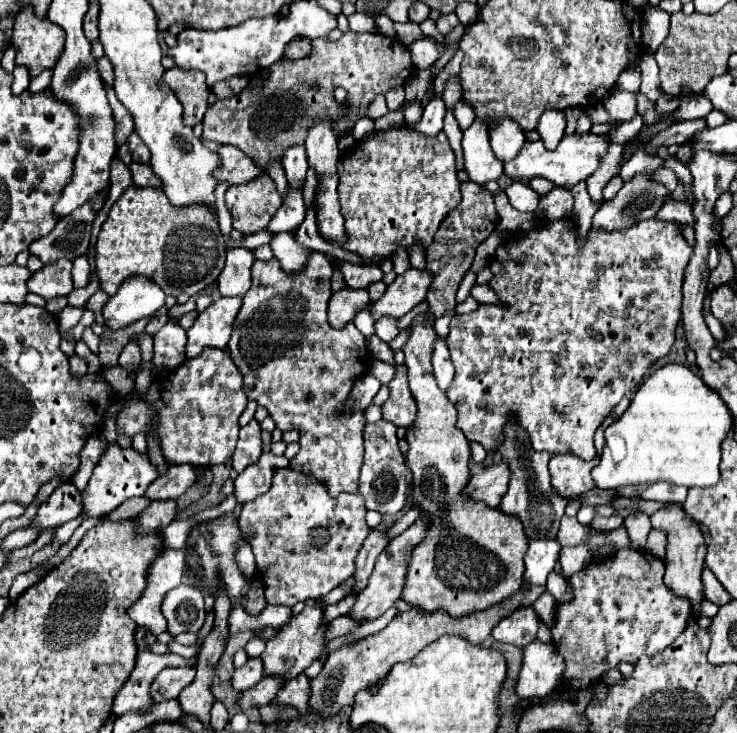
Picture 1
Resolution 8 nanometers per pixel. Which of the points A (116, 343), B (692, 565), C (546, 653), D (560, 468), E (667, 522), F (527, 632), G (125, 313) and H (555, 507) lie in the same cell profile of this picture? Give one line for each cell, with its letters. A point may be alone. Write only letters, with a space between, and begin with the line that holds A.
A
B E
C
D
F
G
H

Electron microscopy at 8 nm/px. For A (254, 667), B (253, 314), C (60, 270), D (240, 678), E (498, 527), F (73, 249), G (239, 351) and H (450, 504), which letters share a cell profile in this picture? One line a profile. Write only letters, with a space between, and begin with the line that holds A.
A D
B G
C
E H
F

